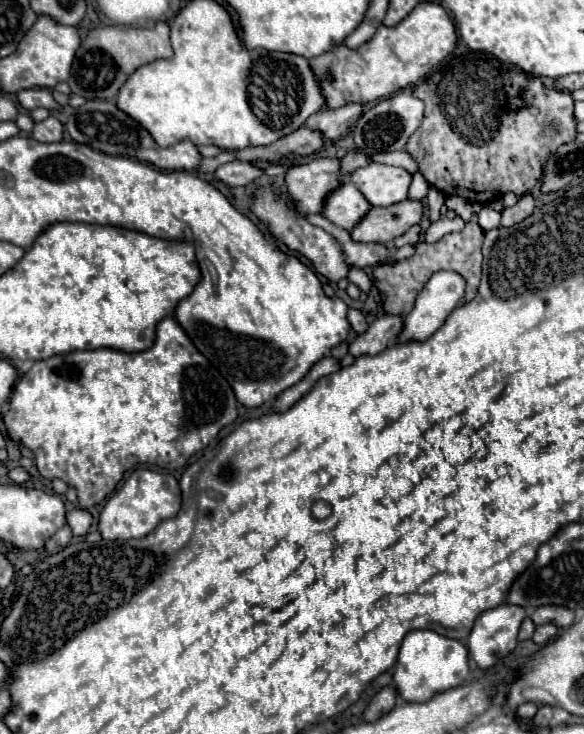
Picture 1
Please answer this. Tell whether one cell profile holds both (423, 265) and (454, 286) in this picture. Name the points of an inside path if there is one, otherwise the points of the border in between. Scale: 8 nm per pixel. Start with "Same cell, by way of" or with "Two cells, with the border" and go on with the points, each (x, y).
Two cells, with the border (404, 317), (412, 311), (417, 295), (424, 289), (428, 280), (436, 272), (452, 271), (464, 278), (465, 294), (463, 303)

